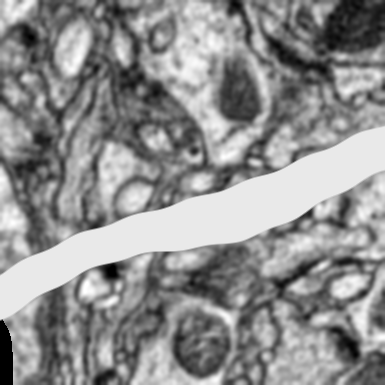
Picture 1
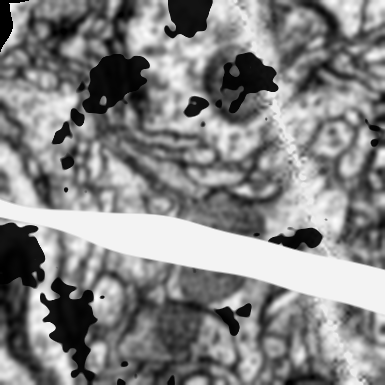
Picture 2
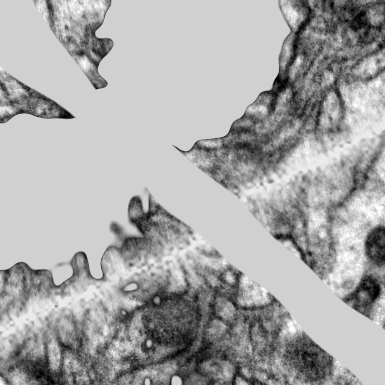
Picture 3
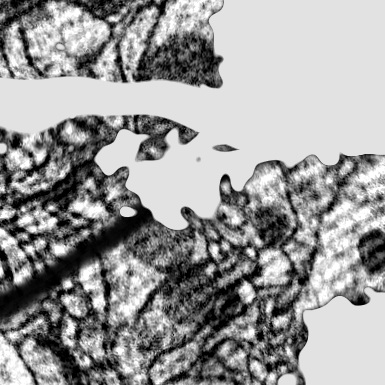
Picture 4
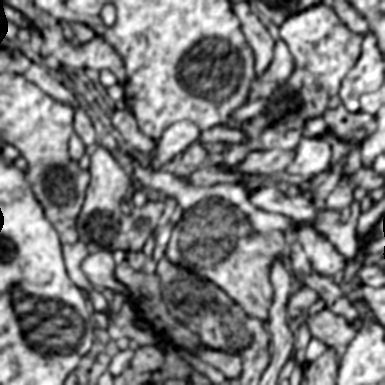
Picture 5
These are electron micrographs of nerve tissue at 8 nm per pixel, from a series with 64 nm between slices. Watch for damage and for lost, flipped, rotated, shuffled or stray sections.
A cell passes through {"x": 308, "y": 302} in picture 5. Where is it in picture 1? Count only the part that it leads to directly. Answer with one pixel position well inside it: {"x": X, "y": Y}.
{"x": 265, "y": 336}

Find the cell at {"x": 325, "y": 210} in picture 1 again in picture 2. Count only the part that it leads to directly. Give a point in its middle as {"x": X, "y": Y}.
{"x": 335, "y": 137}

